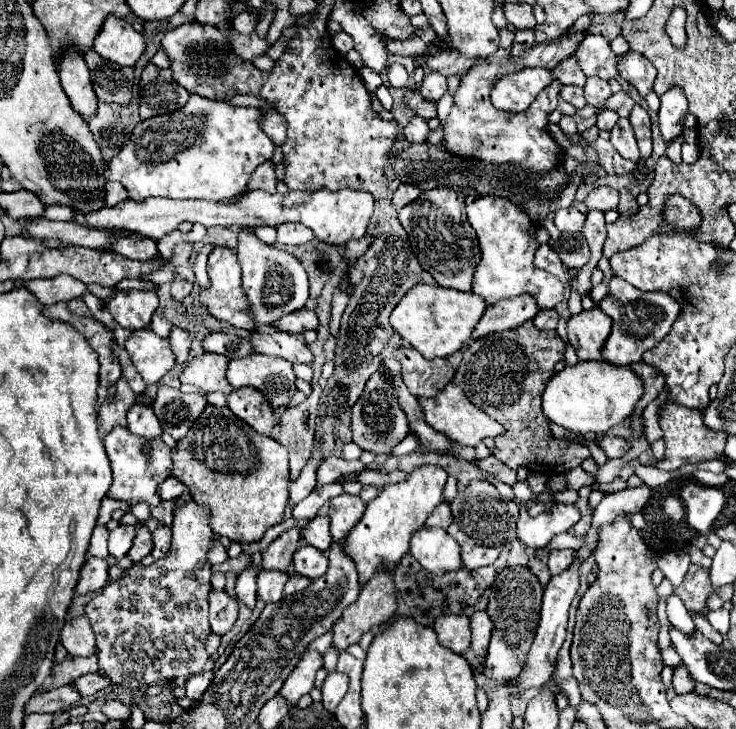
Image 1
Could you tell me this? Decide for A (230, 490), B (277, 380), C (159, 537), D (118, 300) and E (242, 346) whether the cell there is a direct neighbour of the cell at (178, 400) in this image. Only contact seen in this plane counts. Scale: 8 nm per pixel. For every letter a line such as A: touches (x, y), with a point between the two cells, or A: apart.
A: touches (193, 422)
B: apart
C: apart
D: apart
E: apart

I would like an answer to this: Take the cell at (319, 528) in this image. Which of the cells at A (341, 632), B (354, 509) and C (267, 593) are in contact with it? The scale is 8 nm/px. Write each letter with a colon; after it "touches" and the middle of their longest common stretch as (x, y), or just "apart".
A: apart
B: touches (329, 528)
C: apart

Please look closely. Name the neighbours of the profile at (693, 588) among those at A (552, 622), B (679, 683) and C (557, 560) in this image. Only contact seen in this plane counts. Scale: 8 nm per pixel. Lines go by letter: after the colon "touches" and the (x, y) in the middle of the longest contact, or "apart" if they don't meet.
A: apart
B: apart
C: apart

